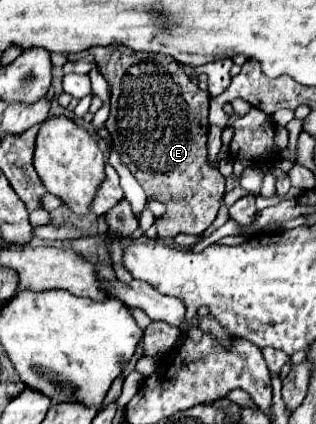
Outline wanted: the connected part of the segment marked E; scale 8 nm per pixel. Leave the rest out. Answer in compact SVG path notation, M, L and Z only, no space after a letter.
M96 46L88 54L96 58L98 70L112 86L112 110L106 122L114 148L118 150L122 164L128 166L132 176L144 188L148 202L158 200L166 204L166 214L154 220L158 236L164 240L174 238L178 232L200 236L216 218L220 198L224 196L224 176L208 162L208 92L200 90L182 70L182 66L164 54L154 54L154 64L138 64L136 52L124 46Z

